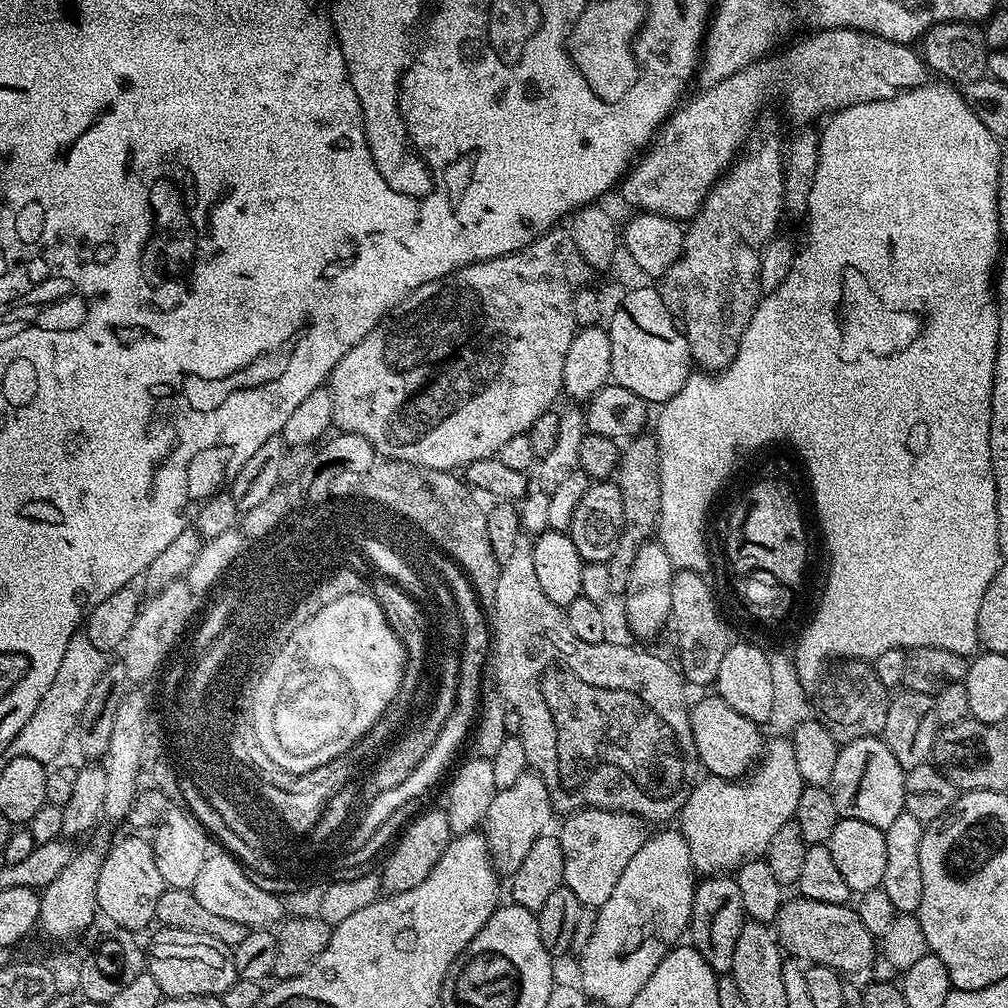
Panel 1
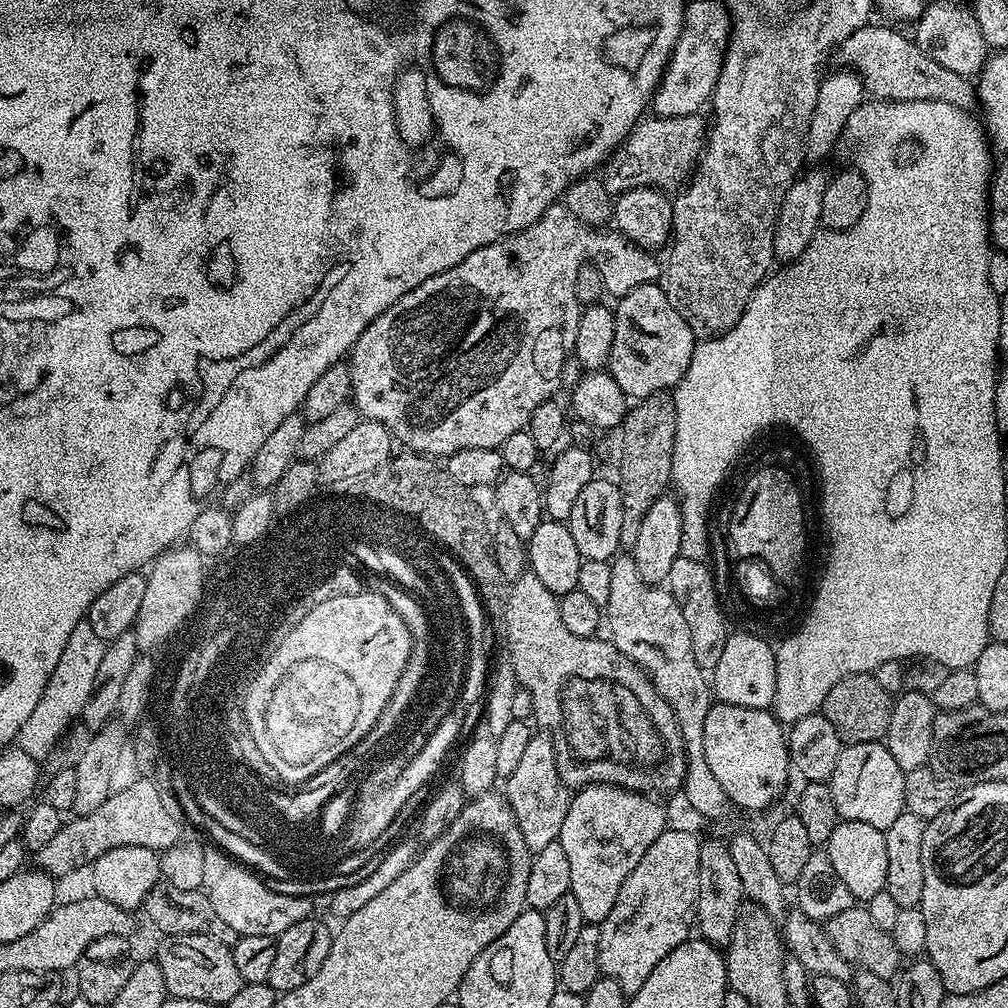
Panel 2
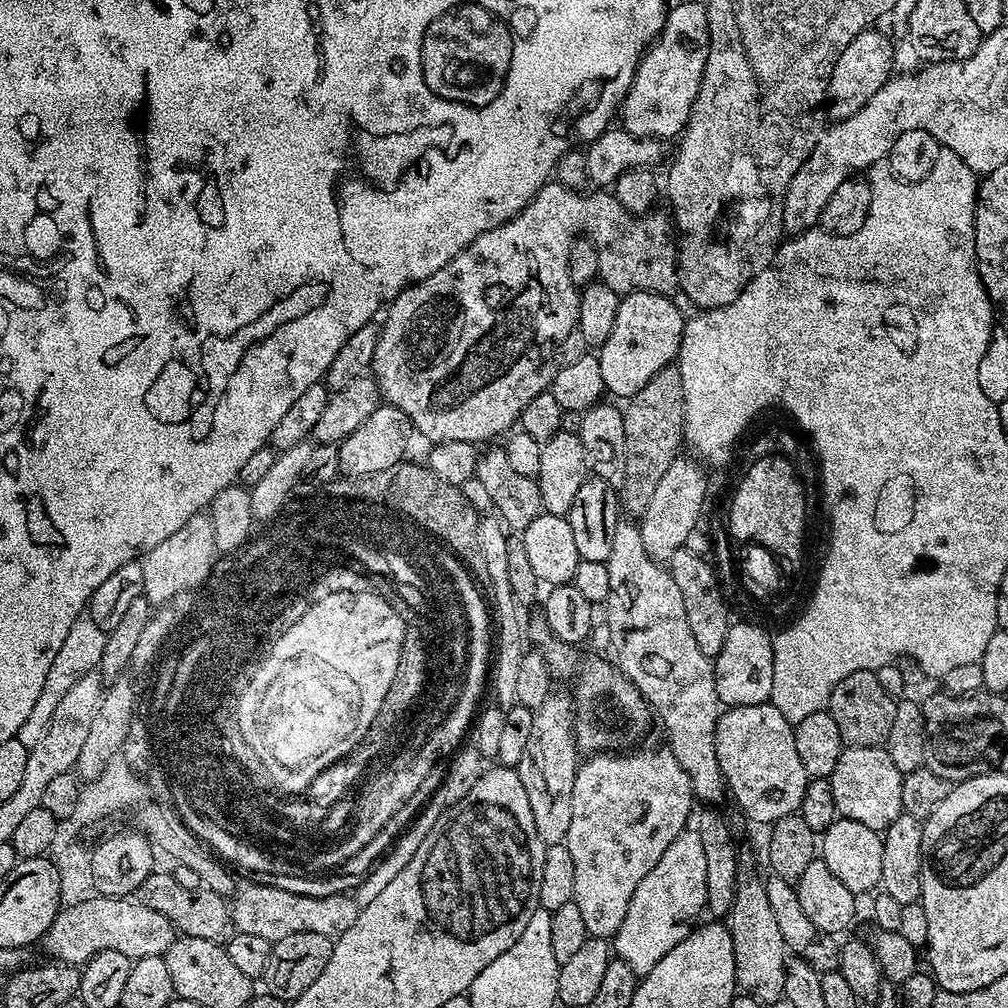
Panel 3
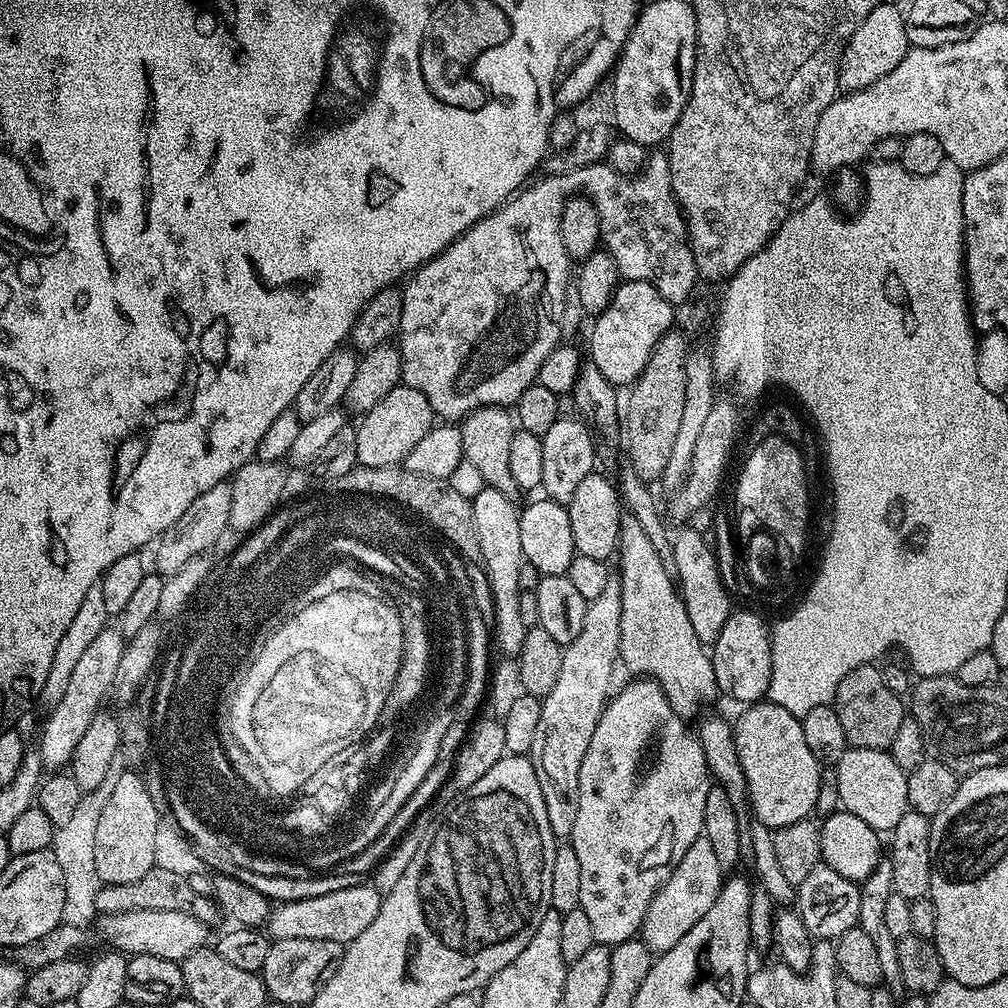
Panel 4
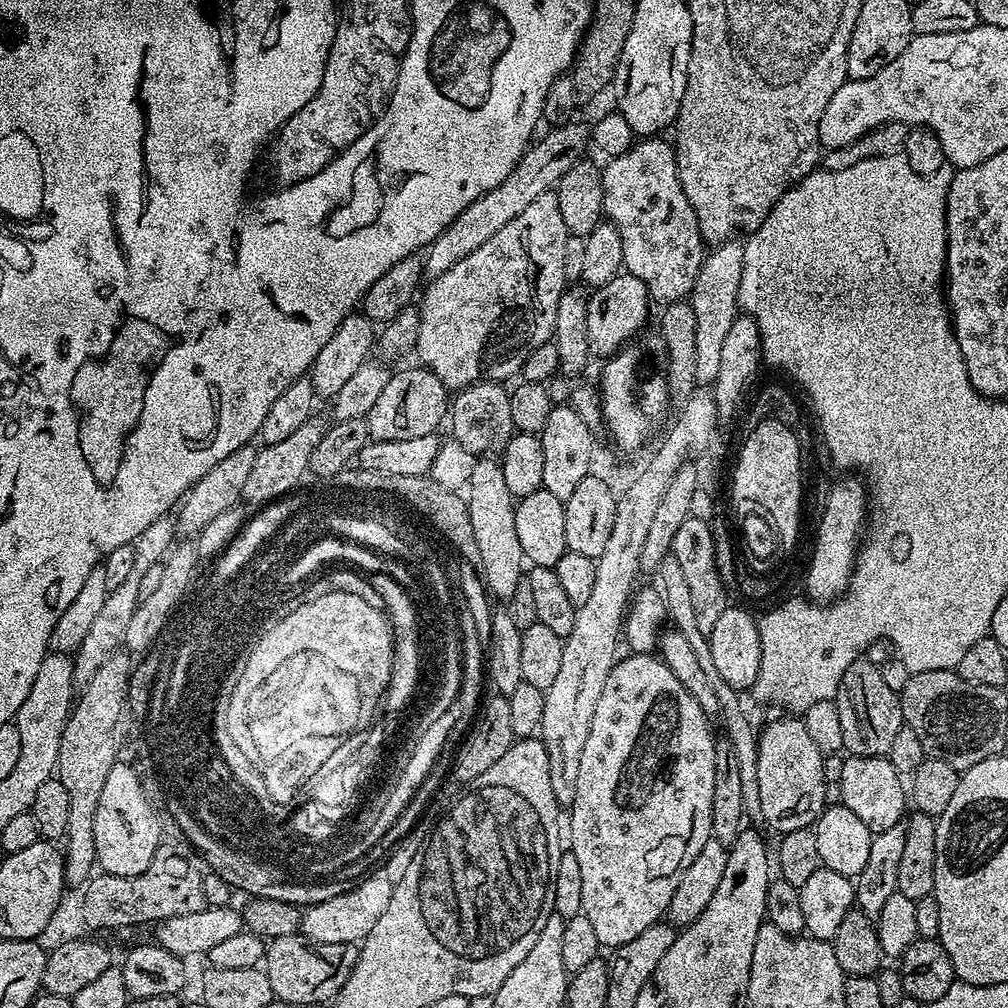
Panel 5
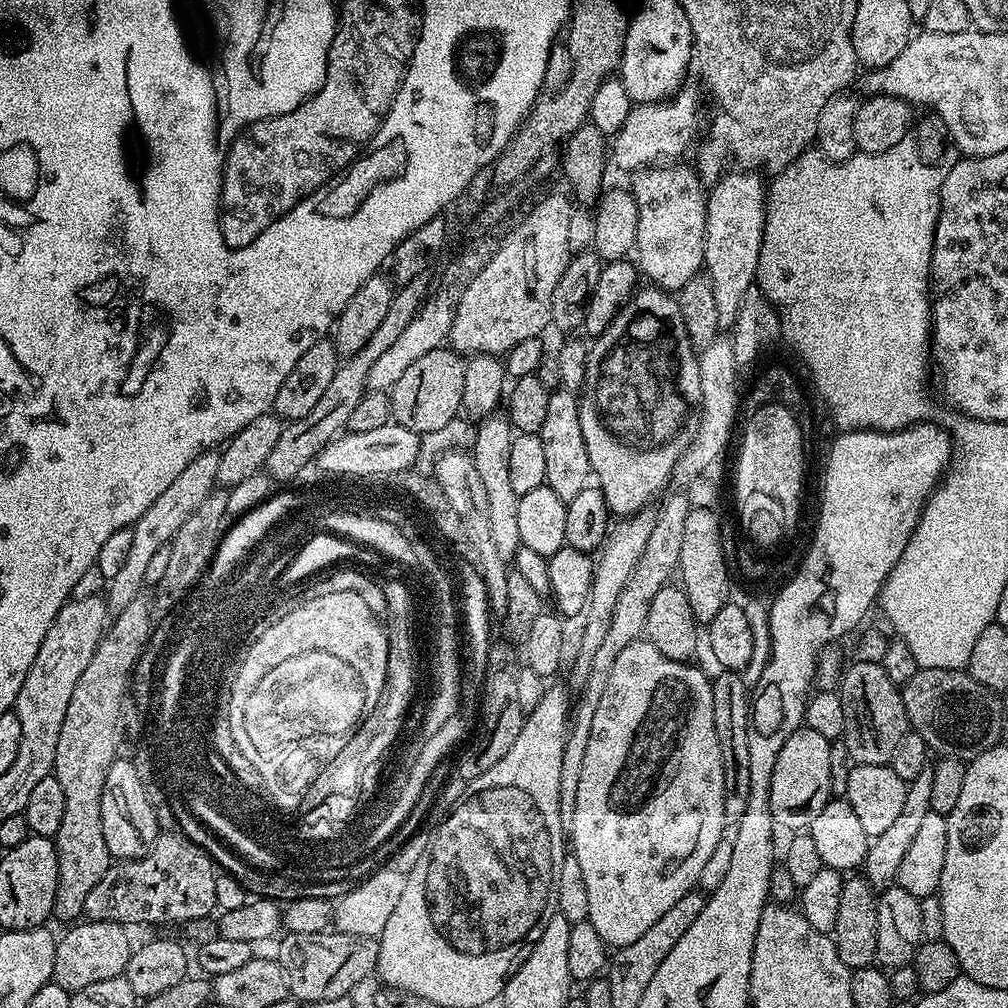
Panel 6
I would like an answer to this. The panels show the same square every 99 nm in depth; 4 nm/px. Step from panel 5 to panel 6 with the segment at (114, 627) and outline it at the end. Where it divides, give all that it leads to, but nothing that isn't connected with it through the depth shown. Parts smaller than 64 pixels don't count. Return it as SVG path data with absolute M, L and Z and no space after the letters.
M209 450L200 453L194 458L194 462L190 462L190 466L186 466L186 470L182 470L182 474L178 474L178 478L174 478L174 482L170 482L170 486L166 486L166 491L154 501L154 506L150 506L150 510L146 510L146 514L142 514L142 518L138 518L132 525L134 539L126 562L122 565L122 570L118 570L118 574L114 574L114 578L106 584L106 603L109 609L122 609L141 594L152 555L164 544L171 542L174 534L182 530L182 522L186 522L186 518L190 518L190 514L194 514L194 510L198 510L198 506L202 506L204 499L217 487L219 461L219 451Z

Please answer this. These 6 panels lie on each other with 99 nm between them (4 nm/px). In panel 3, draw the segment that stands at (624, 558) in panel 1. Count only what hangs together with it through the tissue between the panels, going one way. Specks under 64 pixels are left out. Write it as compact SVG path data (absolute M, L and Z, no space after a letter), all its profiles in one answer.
M679 367L658 370L638 394L623 405L624 437L626 438L626 478L618 491L623 511L638 518L646 510L658 481L666 475L670 462L681 455L684 444L684 391Z

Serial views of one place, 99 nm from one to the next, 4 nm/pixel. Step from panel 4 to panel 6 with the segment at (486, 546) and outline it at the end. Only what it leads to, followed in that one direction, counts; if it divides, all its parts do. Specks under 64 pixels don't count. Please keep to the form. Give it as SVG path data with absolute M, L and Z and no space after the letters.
M503 415L485 416L475 425L470 445L470 455L474 470L482 477L482 486L486 489L486 510L490 510L490 538L494 538L494 550L505 562L515 557L522 546L518 538L518 497L510 490L510 446L514 429Z

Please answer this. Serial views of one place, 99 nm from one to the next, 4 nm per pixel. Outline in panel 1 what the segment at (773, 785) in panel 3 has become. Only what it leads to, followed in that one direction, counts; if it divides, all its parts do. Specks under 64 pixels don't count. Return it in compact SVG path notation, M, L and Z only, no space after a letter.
M715 694L704 696L693 703L690 708L690 730L694 734L694 746L700 759L700 767L708 776L717 776L723 780L739 780L759 761L766 743L761 725L750 722L750 718L742 718L738 710L731 708L727 702Z

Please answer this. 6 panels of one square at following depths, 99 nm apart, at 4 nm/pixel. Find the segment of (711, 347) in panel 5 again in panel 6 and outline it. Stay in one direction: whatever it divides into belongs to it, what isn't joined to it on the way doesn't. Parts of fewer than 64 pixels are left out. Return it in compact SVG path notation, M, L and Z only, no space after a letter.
M752 170L725 171L711 185L706 196L706 230L704 231L704 267L714 290L714 310L719 327L731 329L738 314L742 294L754 287L758 270L758 254L762 250L766 184Z

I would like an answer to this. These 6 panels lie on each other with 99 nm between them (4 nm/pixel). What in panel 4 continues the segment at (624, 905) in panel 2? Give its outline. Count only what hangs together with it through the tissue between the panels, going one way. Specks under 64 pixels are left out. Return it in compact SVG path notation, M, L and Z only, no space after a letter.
M704 835L699 836L682 856L682 862L673 868L670 878L666 878L666 882L654 894L646 910L638 936L650 951L659 954L670 950L670 946L677 944L704 917L706 910L714 906L714 898L718 898L720 886L726 879L722 871L710 840Z

